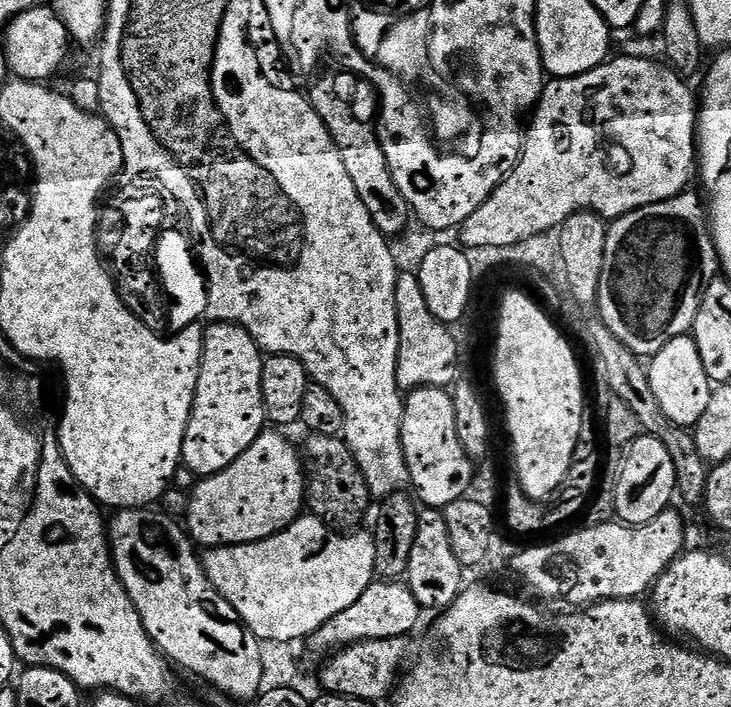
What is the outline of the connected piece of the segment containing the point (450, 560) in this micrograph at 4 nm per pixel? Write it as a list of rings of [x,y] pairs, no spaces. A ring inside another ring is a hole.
[[[424,508],[418,518],[418,534],[414,538],[414,550],[410,550],[410,566],[406,583],[421,609],[433,608],[439,614],[451,604],[466,587],[466,569],[454,558],[450,547],[450,534],[446,531],[446,518],[439,508]]]

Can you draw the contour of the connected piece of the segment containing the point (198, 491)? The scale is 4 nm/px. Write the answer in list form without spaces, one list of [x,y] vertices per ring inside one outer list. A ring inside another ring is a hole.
[[[265,430],[260,433],[260,437],[254,441],[243,454],[241,454],[232,465],[226,470],[222,470],[213,476],[203,477],[199,481],[200,484],[192,492],[192,497],[188,500],[188,524],[186,523],[187,531],[190,533],[191,539],[197,545],[204,544],[205,549],[223,548],[226,544],[256,544],[260,540],[270,538],[274,534],[278,534],[283,528],[289,528],[295,520],[299,520],[306,508],[306,468],[302,463],[301,453],[287,440],[284,436],[279,436],[276,432]]]

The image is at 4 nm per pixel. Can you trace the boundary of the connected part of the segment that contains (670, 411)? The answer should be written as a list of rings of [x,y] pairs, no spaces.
[[[691,335],[679,336],[662,350],[658,350],[651,356],[647,365],[650,390],[654,390],[654,398],[658,398],[658,406],[662,406],[662,414],[670,418],[680,428],[695,429],[698,418],[706,411],[710,403],[710,394],[713,383],[708,379],[706,366],[702,366],[702,354],[698,354],[698,346]]]

